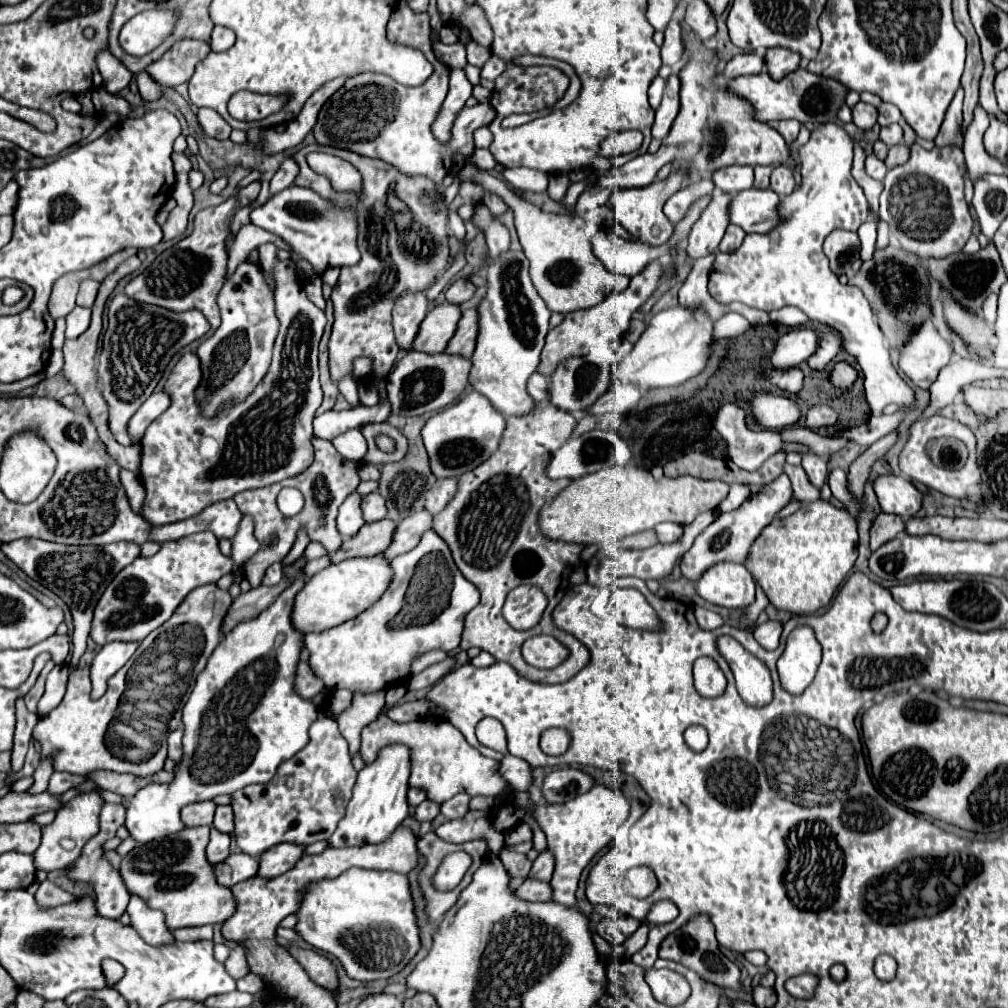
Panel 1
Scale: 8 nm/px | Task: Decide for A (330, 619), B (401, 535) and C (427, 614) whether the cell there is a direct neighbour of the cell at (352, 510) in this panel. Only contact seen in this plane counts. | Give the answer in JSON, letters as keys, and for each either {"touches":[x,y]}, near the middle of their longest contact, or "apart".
{"A":"apart","B":"apart","C":"apart"}

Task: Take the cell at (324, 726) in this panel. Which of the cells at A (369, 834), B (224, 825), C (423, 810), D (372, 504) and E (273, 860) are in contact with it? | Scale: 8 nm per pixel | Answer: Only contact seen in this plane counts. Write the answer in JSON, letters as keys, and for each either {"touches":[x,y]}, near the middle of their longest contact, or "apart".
{"A":{"touches":[345,807]},"B":{"touches":[232,817]},"C":"apart","D":"apart","E":{"touches":[278,844]}}

